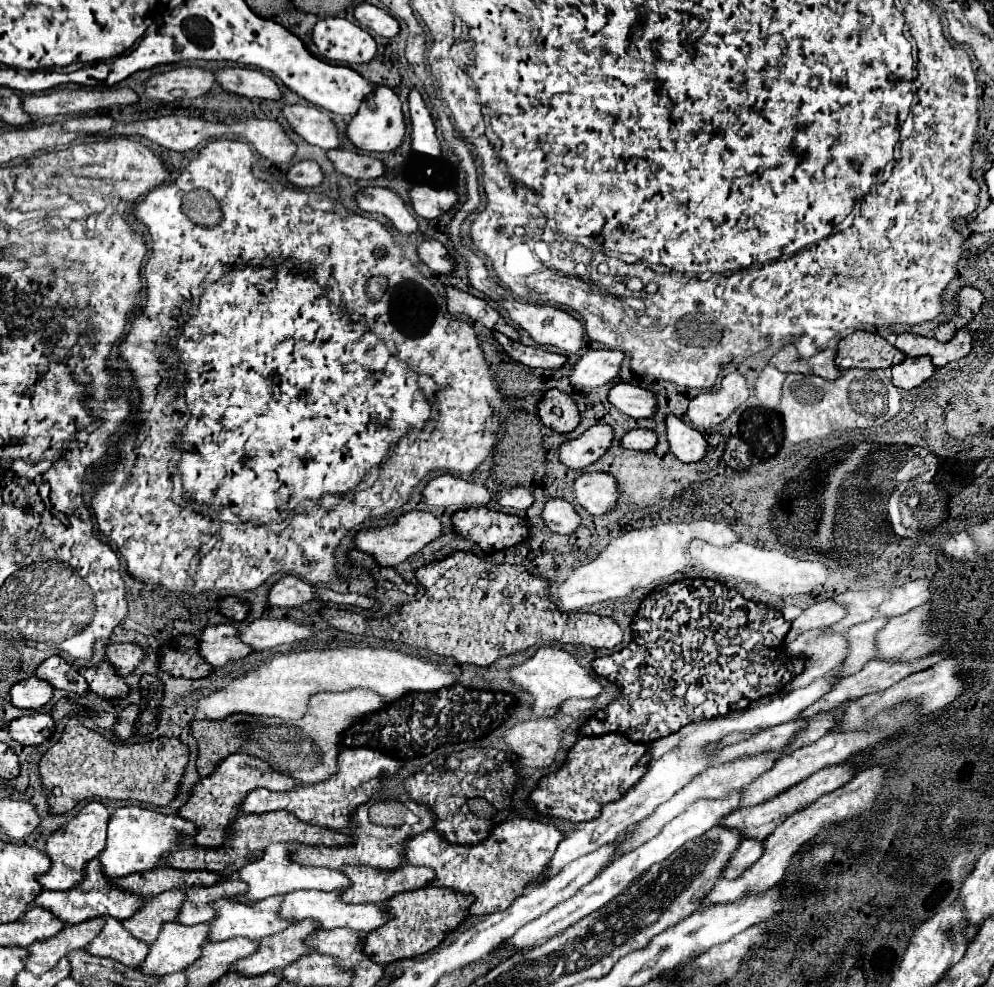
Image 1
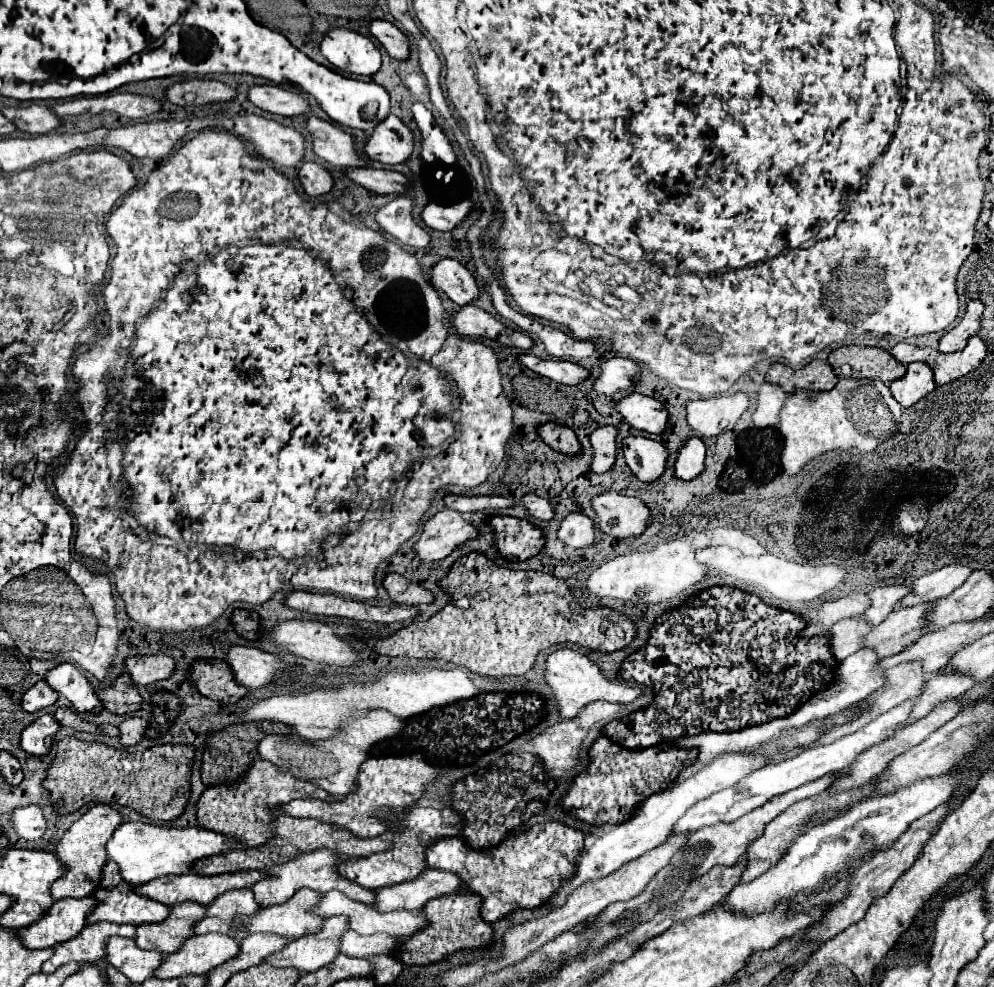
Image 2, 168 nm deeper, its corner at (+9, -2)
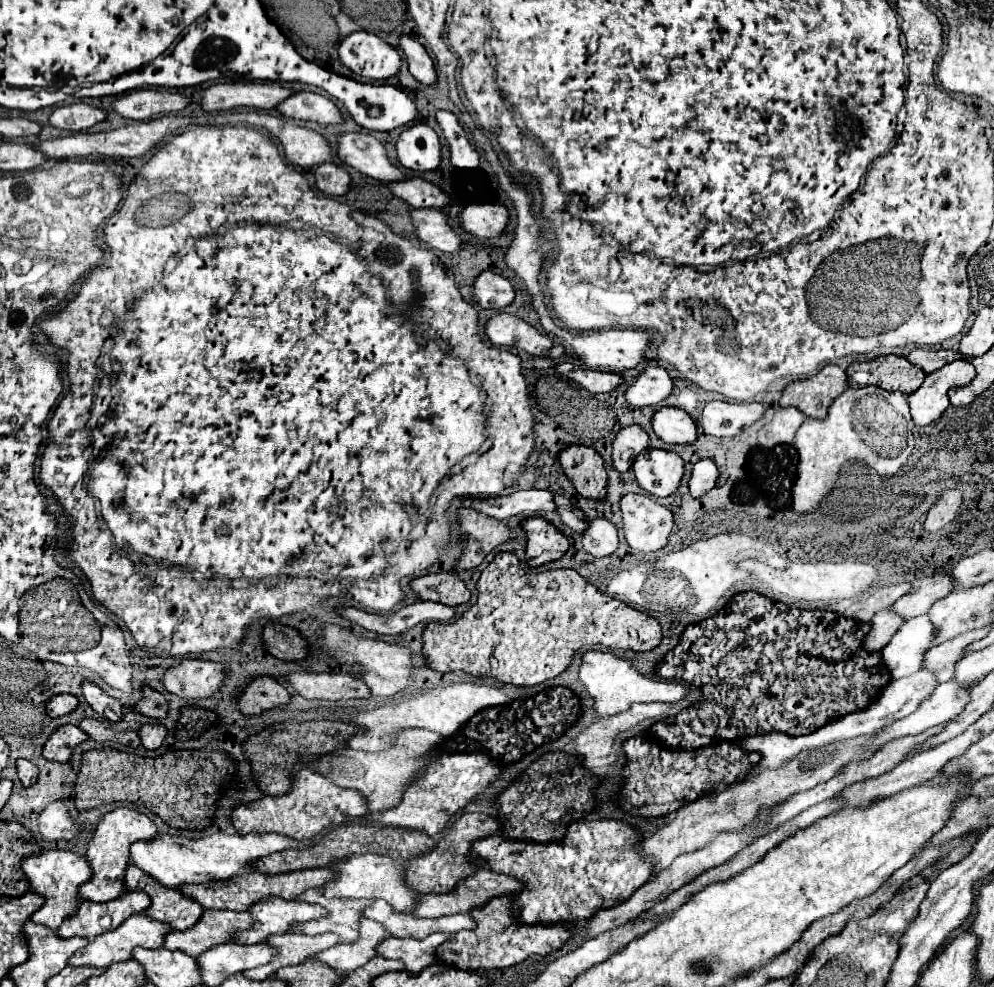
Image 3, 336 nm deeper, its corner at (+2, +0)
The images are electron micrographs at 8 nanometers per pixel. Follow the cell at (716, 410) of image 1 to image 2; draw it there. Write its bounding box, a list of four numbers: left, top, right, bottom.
[688,391,748,437]

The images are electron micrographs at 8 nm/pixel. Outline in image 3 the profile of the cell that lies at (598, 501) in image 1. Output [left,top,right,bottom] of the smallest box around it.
[621,493,673,553]

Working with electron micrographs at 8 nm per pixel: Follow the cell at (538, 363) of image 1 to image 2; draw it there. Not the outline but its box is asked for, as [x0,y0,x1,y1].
[518,353,590,385]

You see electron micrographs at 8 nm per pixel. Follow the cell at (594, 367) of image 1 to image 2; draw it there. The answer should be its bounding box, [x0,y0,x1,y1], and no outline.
[594,357,640,395]

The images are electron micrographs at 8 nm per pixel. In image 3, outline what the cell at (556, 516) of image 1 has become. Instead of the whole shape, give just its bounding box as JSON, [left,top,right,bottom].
[581,519,619,557]

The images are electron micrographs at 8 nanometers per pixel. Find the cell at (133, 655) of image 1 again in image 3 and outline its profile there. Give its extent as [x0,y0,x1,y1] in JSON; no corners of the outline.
[163,659,225,699]

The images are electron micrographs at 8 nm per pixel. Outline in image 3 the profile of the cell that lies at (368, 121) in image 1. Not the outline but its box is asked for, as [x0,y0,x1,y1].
[397,123,441,171]

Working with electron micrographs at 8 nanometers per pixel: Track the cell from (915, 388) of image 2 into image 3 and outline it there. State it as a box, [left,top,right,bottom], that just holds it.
[909,359,975,427]

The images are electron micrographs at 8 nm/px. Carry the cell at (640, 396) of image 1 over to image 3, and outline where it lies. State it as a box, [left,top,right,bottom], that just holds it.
[653,409,697,445]

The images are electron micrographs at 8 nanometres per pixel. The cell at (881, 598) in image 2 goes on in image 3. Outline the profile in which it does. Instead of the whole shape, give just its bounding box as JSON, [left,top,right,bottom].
[891,573,953,619]

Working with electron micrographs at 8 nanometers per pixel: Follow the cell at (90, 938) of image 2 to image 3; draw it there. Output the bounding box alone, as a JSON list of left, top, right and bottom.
[69,915,173,967]

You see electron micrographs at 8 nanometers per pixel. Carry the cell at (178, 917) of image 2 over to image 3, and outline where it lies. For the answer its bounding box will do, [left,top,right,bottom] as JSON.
[165,911,251,957]

